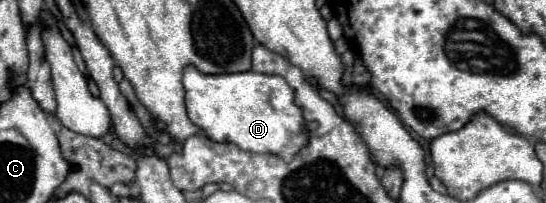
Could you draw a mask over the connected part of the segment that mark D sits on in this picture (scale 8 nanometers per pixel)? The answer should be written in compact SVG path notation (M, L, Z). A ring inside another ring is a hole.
M188 65L182 85L186 91L184 103L188 119L214 143L234 143L244 151L276 153L284 161L290 161L294 153L306 145L308 129L316 127L304 125L302 111L294 105L294 91L278 75L254 71L206 75L194 65Z

